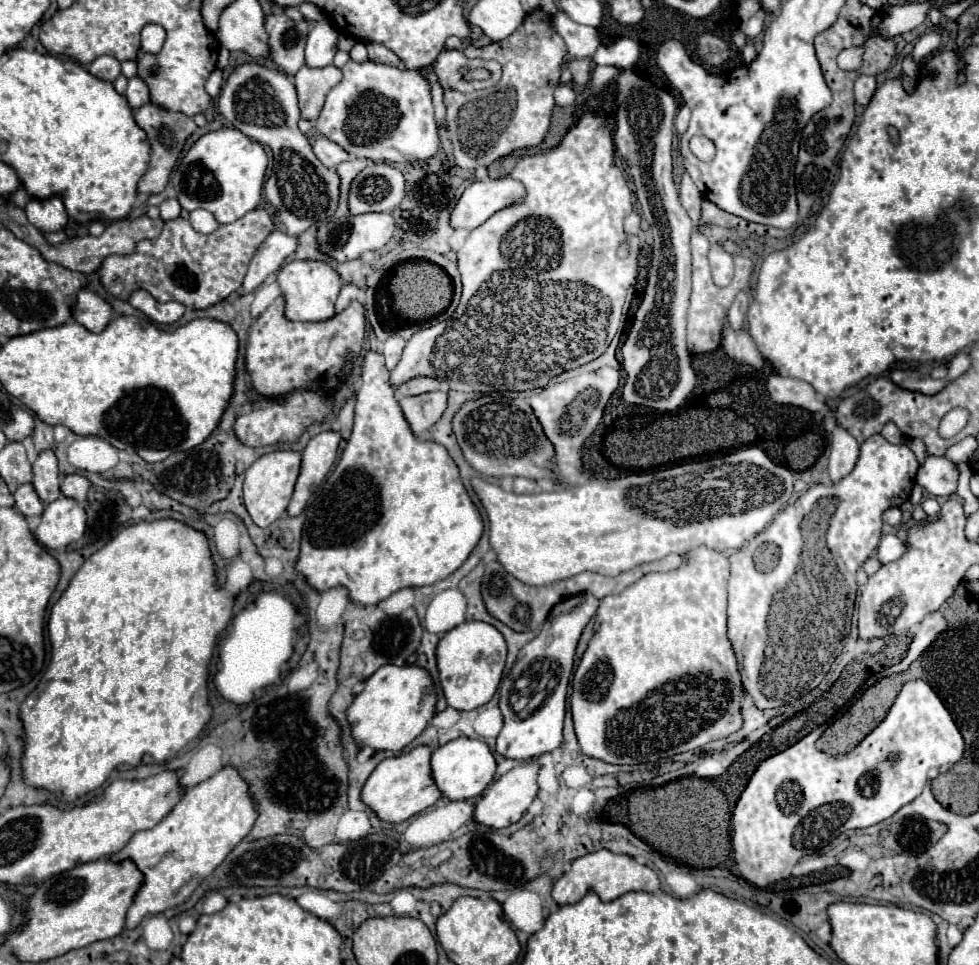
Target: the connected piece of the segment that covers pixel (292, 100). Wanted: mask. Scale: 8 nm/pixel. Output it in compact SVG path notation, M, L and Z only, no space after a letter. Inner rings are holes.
M241 64L223 84L217 100L221 114L251 140L267 144L273 152L273 174L265 182L265 196L275 206L289 236L305 232L337 210L339 176L325 168L311 150L305 134L299 132L297 92L285 74L259 64Z

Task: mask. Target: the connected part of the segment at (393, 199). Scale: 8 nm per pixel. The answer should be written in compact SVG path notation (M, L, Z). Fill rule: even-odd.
M371 164L351 182L349 212L351 216L367 212L391 212L405 196L403 174L389 164Z

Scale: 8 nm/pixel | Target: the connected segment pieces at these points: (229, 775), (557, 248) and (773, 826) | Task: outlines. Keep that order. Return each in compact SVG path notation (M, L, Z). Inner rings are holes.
M223 768L213 778L187 790L155 828L135 832L125 848L109 856L113 862L131 860L143 874L143 884L127 910L125 928L133 930L145 916L181 906L201 880L225 860L225 854L249 834L255 820L257 810L253 810L253 802L245 794L245 782L237 778L237 770Z
M587 112L585 116L581 116L581 120L573 128L567 130L567 134L561 138L561 142L555 148L551 148L549 152L543 152L543 154L519 158L517 166L511 172L511 178L519 180L525 186L525 190L527 190L525 200L521 204L507 206L507 208L495 212L487 222L483 222L479 228L475 228L467 236L463 248L457 252L457 264L459 264L459 272L463 278L461 302L451 318L441 320L435 326L421 328L421 332L413 334L413 338L407 342L407 346L403 350L399 364L391 370L389 382L393 388L399 388L407 380L427 376L427 378L437 378L437 380L449 382L449 388L459 390L459 392L487 394L487 392L509 392L509 390L535 390L535 388L543 388L553 376L557 376L565 370L573 370L577 366L583 366L583 364L599 358L607 350L609 342L613 340L615 332L619 330L619 324L623 318L621 310L625 304L625 296L627 296L627 290L636 284L639 268L639 238L627 236L623 230L623 220L633 212L633 202L631 202L633 192L629 188L625 174L615 166L613 156L615 156L613 134L605 126L603 116L599 116L595 112ZM623 242L629 244L627 258L617 256L617 250Z
M923 680L907 682L885 720L849 754L829 756L815 748L817 739L828 726L828 723L821 725L785 752L763 760L735 806L731 838L735 862L741 876L759 888L765 888L779 880L787 880L793 866L803 856L827 846L839 834L851 828L867 828L891 818L901 806L909 804L921 794L927 782L927 774L931 770L937 770L943 764L955 764L963 756L961 733L957 730L953 718L949 716L947 708L943 708L941 700Z

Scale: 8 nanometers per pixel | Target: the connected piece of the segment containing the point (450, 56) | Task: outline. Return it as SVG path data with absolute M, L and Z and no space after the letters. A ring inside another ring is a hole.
M459 50L441 52L439 58L435 60L435 66L429 66L429 68L437 72L443 86L453 86L455 90L461 90L461 92L473 92L473 90L491 88L501 78L501 66L497 62L493 62L493 60L469 60ZM461 68L469 68L469 70L487 68L491 72L491 78L485 80L485 82L465 80L463 74L461 74Z

